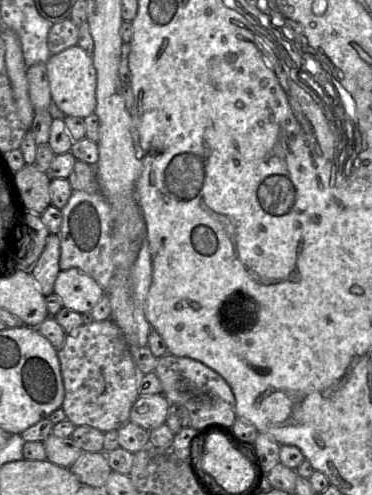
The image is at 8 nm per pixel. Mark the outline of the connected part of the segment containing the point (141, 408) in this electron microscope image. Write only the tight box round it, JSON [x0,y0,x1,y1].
[130,393,171,431]

